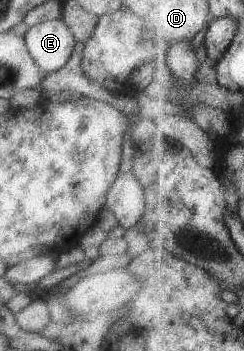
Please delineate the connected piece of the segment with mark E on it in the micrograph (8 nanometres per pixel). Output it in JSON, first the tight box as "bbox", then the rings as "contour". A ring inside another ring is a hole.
{"bbox":[23,18,76,74],"contour":[[[62,18],[34,24],[23,38],[27,52],[45,74],[59,70],[70,59],[76,41]]]}

